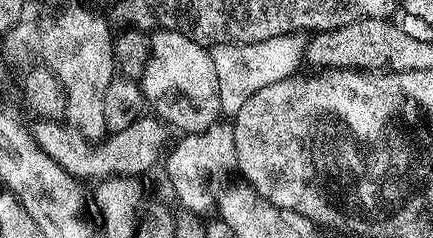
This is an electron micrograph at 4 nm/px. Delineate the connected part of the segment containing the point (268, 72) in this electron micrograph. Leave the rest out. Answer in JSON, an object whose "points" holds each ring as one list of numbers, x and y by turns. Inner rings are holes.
{"points":[[291,32,278,38,266,38,266,42,253,44,213,44,210,51,214,62,214,75,218,78,218,102,221,113,235,114,266,86,282,82,297,75,296,67,304,60,306,40,299,32]]}

